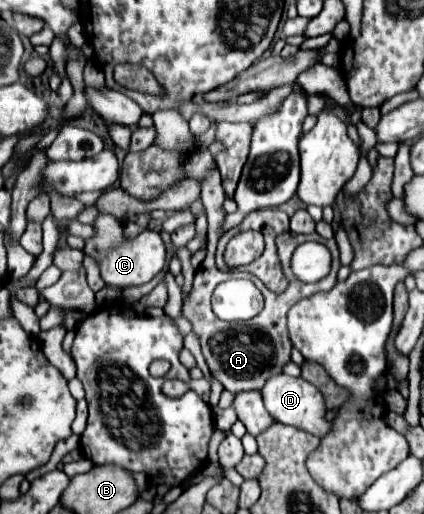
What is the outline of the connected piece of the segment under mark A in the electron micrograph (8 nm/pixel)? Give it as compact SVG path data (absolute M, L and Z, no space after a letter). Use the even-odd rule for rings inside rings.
M283 232L277 236L277 246L279 246L279 258L281 258L281 264L283 264L283 272L285 276L289 278L289 288L285 294L273 294L269 292L261 282L255 282L257 288L263 292L265 296L265 308L261 310L259 316L247 320L247 322L223 322L219 320L213 310L211 310L211 294L215 290L217 284L229 280L229 278L237 278L241 274L227 274L227 272L221 272L217 266L215 266L215 244L209 244L207 242L207 258L205 262L197 268L195 272L195 278L193 278L193 288L191 292L183 298L183 310L181 310L181 316L187 318L193 326L193 332L197 334L199 338L199 344L201 344L201 352L205 356L205 362L211 370L211 374L227 388L231 390L233 394L241 392L241 390L261 390L265 380L269 376L275 376L275 374L281 374L281 368L283 364L287 364L291 358L291 340L289 340L289 334L287 334L287 312L289 308L299 302L301 298L307 298L311 296L311 292L321 292L321 290L331 290L335 284L337 284L337 272L341 268L341 262L339 262L339 250L337 250L337 244L335 240L325 240L321 238L317 232L313 232L311 236L303 236L303 234L293 234L293 232ZM307 240L315 240L315 242L321 242L325 244L329 250L331 250L331 256L333 256L333 266L331 266L331 274L327 278L323 278L321 282L315 282L315 284L305 284L301 280L297 280L293 276L293 270L291 270L291 256L293 256L293 250L307 242Z

